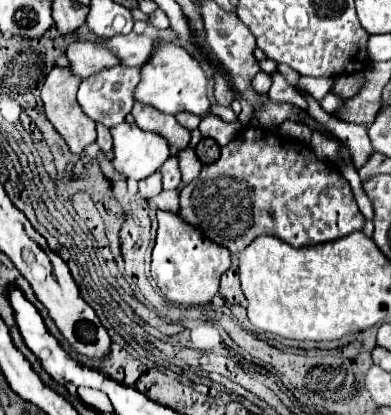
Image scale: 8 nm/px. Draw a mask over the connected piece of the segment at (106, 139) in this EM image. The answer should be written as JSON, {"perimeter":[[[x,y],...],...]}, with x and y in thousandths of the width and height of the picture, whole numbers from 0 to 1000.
{"perimeter":[[[248,301],[248,340],[243,340],[243,345],[258,354],[258,364],[263,364],[269,373],[284,369],[284,359],[289,359],[284,320],[279,320],[279,311],[274,311],[269,301]]]}

